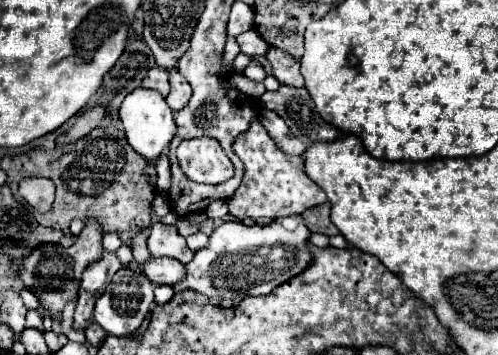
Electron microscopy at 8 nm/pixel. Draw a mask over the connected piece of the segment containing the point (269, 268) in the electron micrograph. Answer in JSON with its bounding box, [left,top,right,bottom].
[174,216,310,302]

